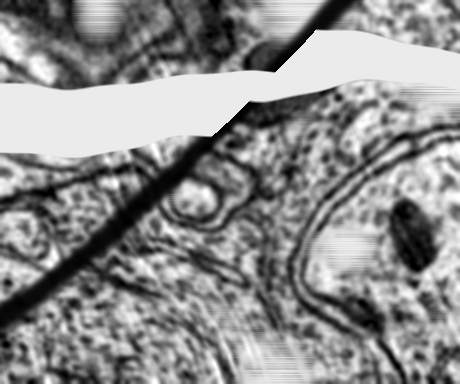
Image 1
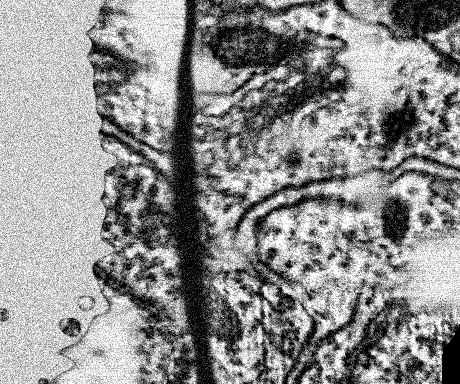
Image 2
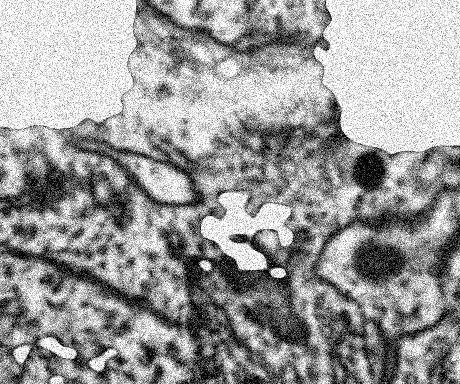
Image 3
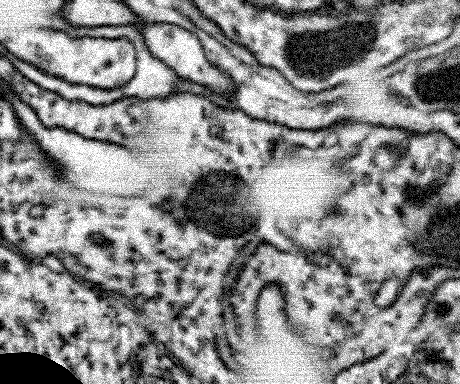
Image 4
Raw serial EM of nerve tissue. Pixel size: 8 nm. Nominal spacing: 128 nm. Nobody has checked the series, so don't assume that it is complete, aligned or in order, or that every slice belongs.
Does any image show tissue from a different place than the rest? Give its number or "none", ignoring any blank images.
none

